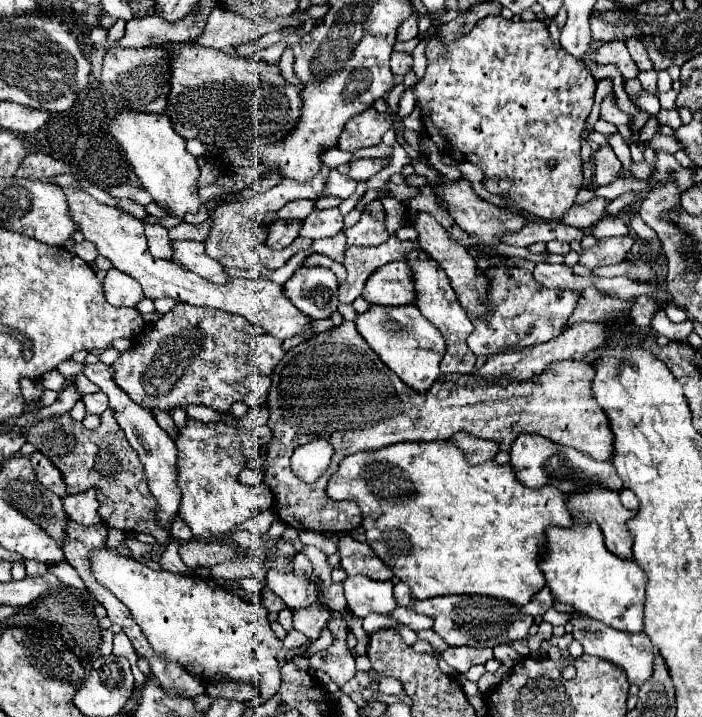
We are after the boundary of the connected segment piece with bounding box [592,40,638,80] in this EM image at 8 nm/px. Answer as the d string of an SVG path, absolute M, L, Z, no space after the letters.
M612 40L608 44L602 44L592 56L598 64L614 64L626 80L638 76L638 68L630 58L624 40Z

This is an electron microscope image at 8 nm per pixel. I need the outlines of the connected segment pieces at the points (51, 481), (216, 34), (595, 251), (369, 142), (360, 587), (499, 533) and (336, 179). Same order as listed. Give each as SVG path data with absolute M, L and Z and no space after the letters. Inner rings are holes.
M34 452L30 456L30 462L32 462L32 468L36 472L38 482L42 482L50 492L54 492L58 496L66 496L66 484L60 476L60 470L44 454Z
M214 8L208 16L204 32L194 40L194 44L216 48L216 50L230 50L238 44L250 42L262 36L264 30L258 28L252 20L244 20L232 12L224 12L224 8Z
M634 234L626 236L614 236L614 238L602 238L594 248L582 250L580 252L580 264L586 268L596 268L596 266L608 266L608 264L618 264L628 256L632 244L636 242Z
M368 108L348 120L344 132L340 134L338 148L344 152L354 152L358 148L376 146L388 128L392 128L392 116L378 114L374 108Z
M348 576L344 580L344 594L346 594L346 600L348 600L348 608L364 618L368 614L390 614L394 608L396 608L396 600L394 600L394 582L378 582L378 580L372 580L368 576Z
M434 440L434 442L398 442L380 450L368 450L368 452L356 452L346 456L338 472L330 476L326 494L332 500L354 500L360 506L362 512L362 528L366 532L370 548L378 554L378 558L394 570L394 574L406 582L410 588L410 596L414 600L426 600L430 596L446 596L446 594L486 594L494 598L504 598L508 602L514 602L518 606L528 604L528 600L544 588L544 578L540 578L540 568L538 568L538 552L544 544L544 528L546 526L570 526L572 516L566 508L566 500L562 492L558 492L552 486L544 486L538 490L530 490L520 480L516 480L516 474L510 464L480 464L480 466L470 466L464 452L452 444L452 440Z
M330 170L330 176L328 176L328 182L324 186L324 194L322 196L336 196L336 198L342 198L346 200L348 196L352 196L356 190L356 182L350 180L348 176L342 176L338 170Z

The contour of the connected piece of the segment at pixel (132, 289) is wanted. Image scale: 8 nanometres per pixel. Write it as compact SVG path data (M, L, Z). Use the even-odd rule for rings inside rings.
M110 268L104 278L104 296L112 306L136 306L144 298L140 284L116 268Z

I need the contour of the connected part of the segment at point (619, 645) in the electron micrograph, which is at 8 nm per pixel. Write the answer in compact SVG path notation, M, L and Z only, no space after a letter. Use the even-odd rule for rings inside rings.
M576 618L576 626L572 630L572 636L574 636L574 640L578 640L584 646L584 654L590 654L596 658L606 658L606 660L618 664L626 672L630 684L642 686L644 680L648 680L648 676L652 676L654 646L644 632L640 632L640 634L616 632L614 628L608 628L606 624L600 624L592 618Z

